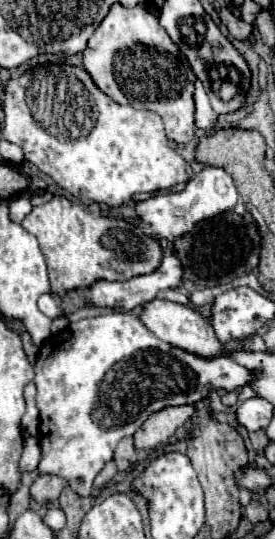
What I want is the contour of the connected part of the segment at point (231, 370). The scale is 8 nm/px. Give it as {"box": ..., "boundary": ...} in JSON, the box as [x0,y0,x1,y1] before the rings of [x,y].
{"box":[35,312,257,496],"boundary":[[[109,312],[95,318],[71,322],[67,330],[53,334],[39,350],[35,362],[35,386],[39,408],[39,474],[57,474],[69,482],[79,496],[91,496],[93,478],[113,458],[121,438],[133,436],[135,430],[151,416],[167,406],[197,404],[213,390],[241,390],[251,384],[257,372],[243,368],[235,360],[201,358],[197,354],[175,348],[153,336],[137,316],[127,312]]]}

